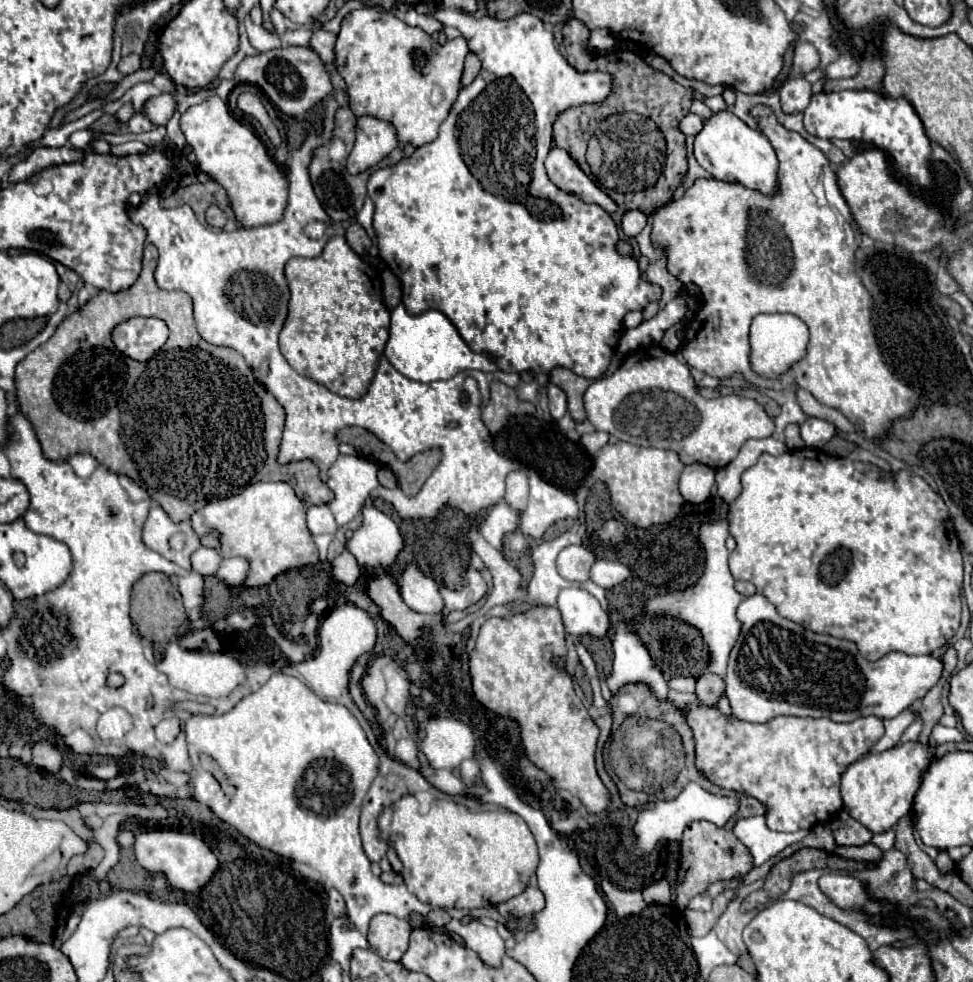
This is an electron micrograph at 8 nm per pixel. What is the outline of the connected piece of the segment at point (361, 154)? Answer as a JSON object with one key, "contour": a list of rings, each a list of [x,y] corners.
{"contour":[[[362,116],[358,118],[356,142],[348,156],[346,168],[350,174],[360,174],[386,158],[396,146],[396,128],[390,122],[374,120],[374,116]]]}

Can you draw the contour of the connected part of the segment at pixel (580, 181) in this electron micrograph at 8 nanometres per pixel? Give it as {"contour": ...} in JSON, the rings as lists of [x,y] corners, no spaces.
{"contour":[[[554,146],[546,158],[546,172],[548,172],[548,178],[564,192],[568,194],[574,194],[578,198],[582,198],[584,202],[592,202],[592,204],[598,204],[602,206],[608,214],[616,212],[618,206],[616,202],[606,194],[602,192],[584,172],[582,168],[578,166],[578,162],[564,150],[564,148],[558,148]]]}

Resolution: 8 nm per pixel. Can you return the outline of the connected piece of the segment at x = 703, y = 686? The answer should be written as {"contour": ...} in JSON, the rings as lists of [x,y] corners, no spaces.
{"contour":[[[702,674],[696,682],[696,696],[704,706],[718,704],[720,696],[724,694],[724,680],[714,674]]]}

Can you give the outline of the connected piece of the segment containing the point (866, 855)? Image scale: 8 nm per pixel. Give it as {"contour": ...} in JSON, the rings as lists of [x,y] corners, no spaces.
{"contour":[[[864,844],[864,846],[840,846],[834,850],[842,858],[850,860],[866,860],[866,862],[878,862],[882,860],[882,850],[874,844]]]}

